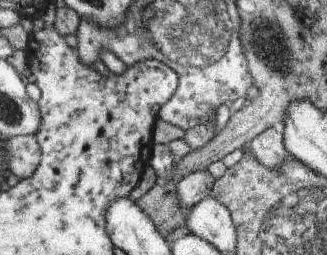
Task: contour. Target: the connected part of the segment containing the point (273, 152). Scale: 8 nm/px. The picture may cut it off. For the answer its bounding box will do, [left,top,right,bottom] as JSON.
[249,127,292,169]

